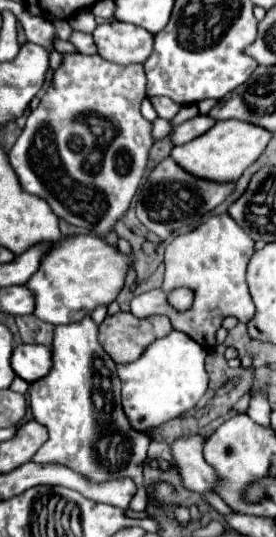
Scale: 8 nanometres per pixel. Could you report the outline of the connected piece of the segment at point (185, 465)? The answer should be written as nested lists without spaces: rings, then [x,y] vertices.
[[[188,436],[180,438],[172,444],[172,454],[176,460],[176,466],[182,474],[184,486],[194,492],[216,492],[220,478],[214,468],[208,466],[208,462],[202,456],[202,436]]]

